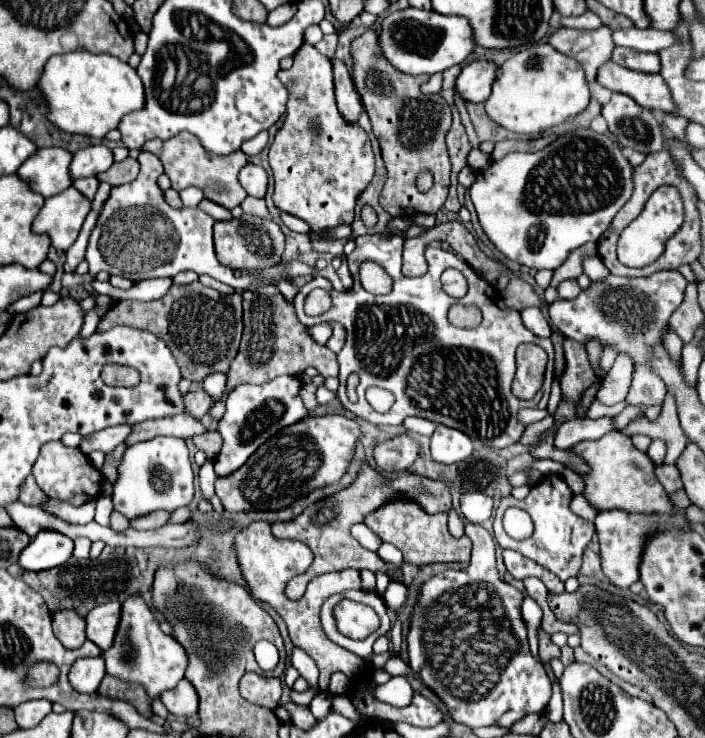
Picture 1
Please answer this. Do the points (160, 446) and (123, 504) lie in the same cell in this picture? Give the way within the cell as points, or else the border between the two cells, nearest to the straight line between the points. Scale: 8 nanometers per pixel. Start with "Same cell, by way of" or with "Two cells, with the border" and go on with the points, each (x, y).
Same cell, by way of (139, 468)

